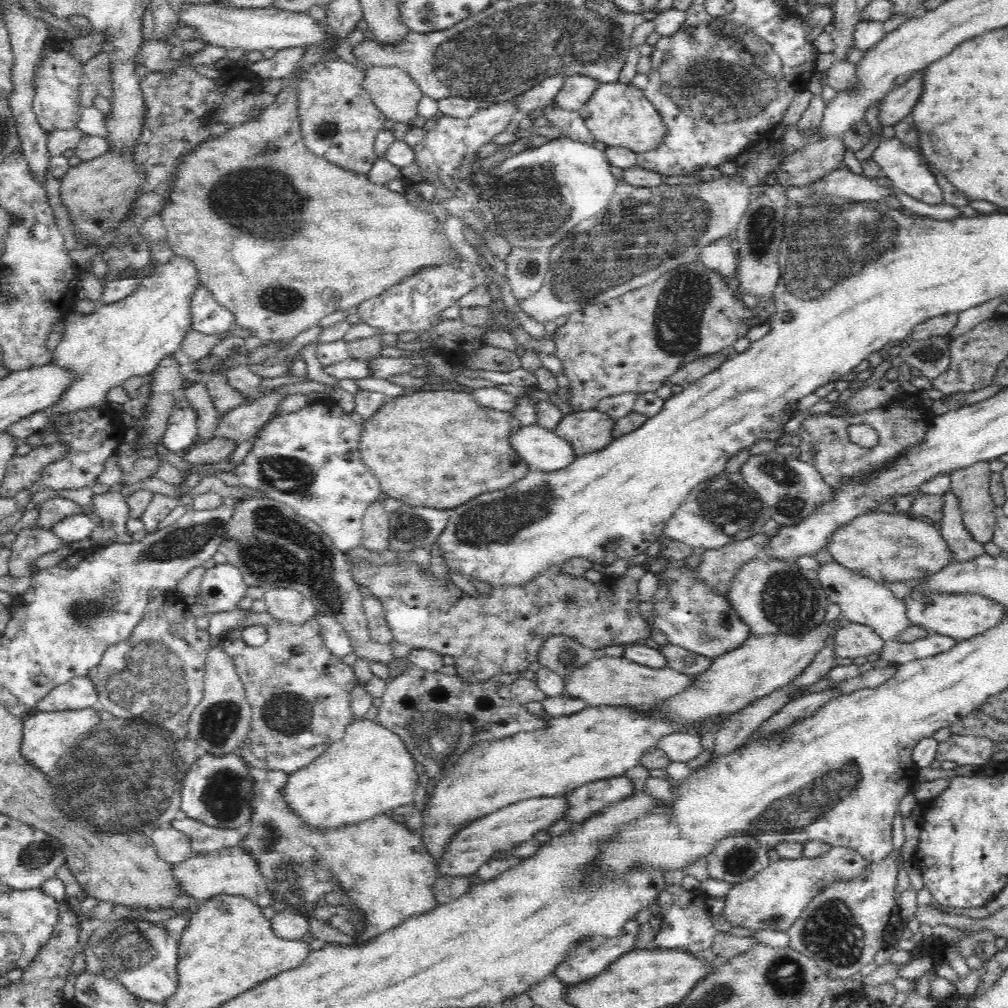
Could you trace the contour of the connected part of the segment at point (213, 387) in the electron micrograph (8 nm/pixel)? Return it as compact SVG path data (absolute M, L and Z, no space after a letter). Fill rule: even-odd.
M210 372L210 375L206 376L205 381L220 418L224 417L236 406L239 406L239 404L244 403L244 395L227 381L226 375L223 372L222 374Z

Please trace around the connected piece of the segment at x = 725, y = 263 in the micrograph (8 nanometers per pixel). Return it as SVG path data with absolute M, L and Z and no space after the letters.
M729 236L715 240L712 244L700 249L698 258L703 266L718 272L725 278L727 284L730 283L738 270L737 253L730 247L730 243Z

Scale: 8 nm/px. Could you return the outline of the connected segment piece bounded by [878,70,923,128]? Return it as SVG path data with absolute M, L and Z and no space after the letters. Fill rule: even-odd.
M923 70L914 72L905 82L896 83L895 87L879 100L879 121L882 128L894 126L912 110L923 89Z

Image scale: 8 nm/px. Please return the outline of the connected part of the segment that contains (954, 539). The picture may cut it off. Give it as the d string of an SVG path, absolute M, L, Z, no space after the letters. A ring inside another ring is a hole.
M952 491L942 493L941 496L944 501L941 533L952 551L952 560L962 562L984 554L984 544L974 540L962 520L958 497Z

